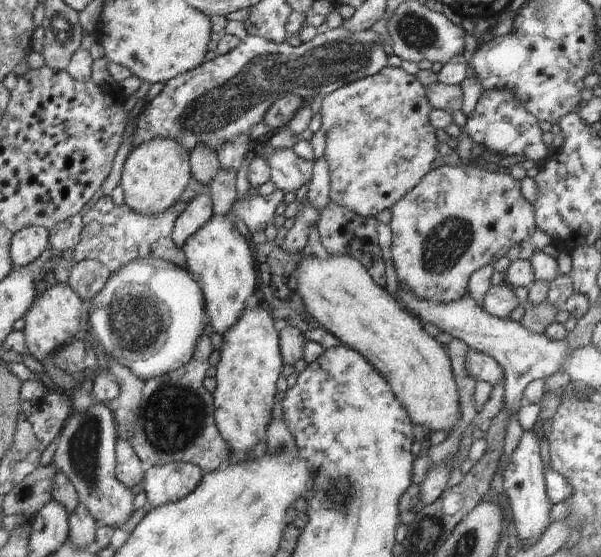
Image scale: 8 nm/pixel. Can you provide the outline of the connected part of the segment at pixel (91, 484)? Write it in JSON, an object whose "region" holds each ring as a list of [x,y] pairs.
{"region":[[[99,402],[91,404],[86,413],[73,410],[61,431],[61,438],[52,462],[73,484],[79,503],[97,522],[112,528],[121,528],[136,511],[133,506],[135,494],[125,487],[115,475],[116,441],[118,435],[113,412]]]}

